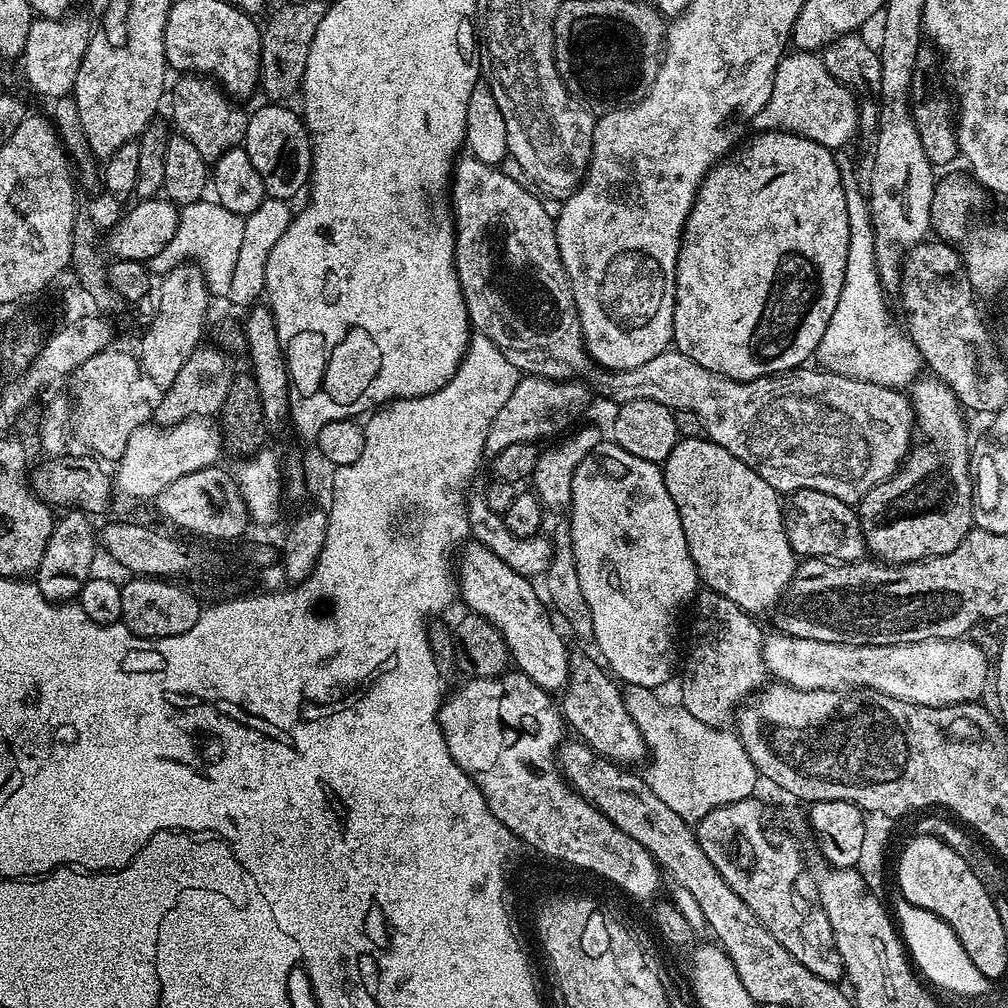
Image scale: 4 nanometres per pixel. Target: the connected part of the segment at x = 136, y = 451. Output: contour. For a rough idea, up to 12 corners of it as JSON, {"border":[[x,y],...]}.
{"border":[[207,419],[134,430],[114,488],[151,501],[213,467],[222,432]]}

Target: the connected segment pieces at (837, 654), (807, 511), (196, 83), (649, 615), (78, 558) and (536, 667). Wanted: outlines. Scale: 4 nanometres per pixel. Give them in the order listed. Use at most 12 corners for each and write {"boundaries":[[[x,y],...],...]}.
{"boundaries":[[[765,635],[800,690],[873,688],[918,706],[981,699],[972,638],[839,644]],[[799,488],[784,532],[800,558],[866,556],[857,509]],[[211,76],[171,85],[172,120],[209,162],[244,143],[249,113]],[[661,465],[574,474],[578,586],[617,681],[672,676],[696,563]],[[89,513],[52,526],[34,573],[46,599],[72,602],[93,575]],[[463,545],[458,596],[499,628],[515,667],[546,692],[570,648],[529,577]]]}

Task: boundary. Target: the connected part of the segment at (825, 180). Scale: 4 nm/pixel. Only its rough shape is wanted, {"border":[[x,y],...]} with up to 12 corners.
{"border":[[764,130],[704,176],[675,351],[807,365],[846,278],[833,149]]}

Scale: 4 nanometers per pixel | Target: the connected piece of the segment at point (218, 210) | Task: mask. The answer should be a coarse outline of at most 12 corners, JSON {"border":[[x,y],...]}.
{"border":[[215,200],[183,205],[174,238],[148,262],[163,276],[196,262],[226,298],[244,218]]}

